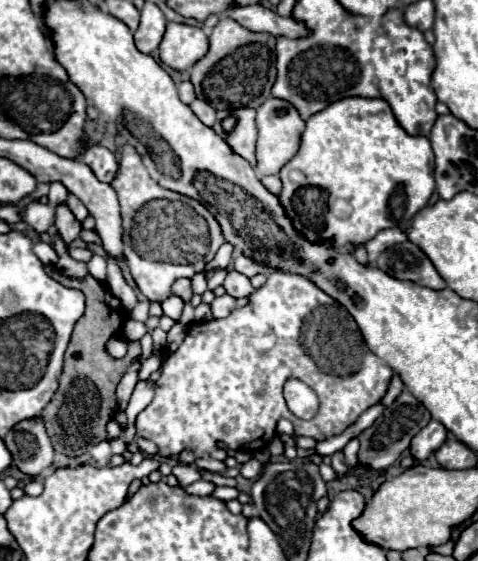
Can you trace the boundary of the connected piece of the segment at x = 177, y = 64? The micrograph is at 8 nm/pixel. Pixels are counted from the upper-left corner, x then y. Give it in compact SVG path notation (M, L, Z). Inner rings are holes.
M168 22L164 40L160 42L160 48L158 50L160 50L160 60L166 66L170 66L174 70L188 70L190 66L194 66L208 52L208 36L200 28L196 28L196 26Z

